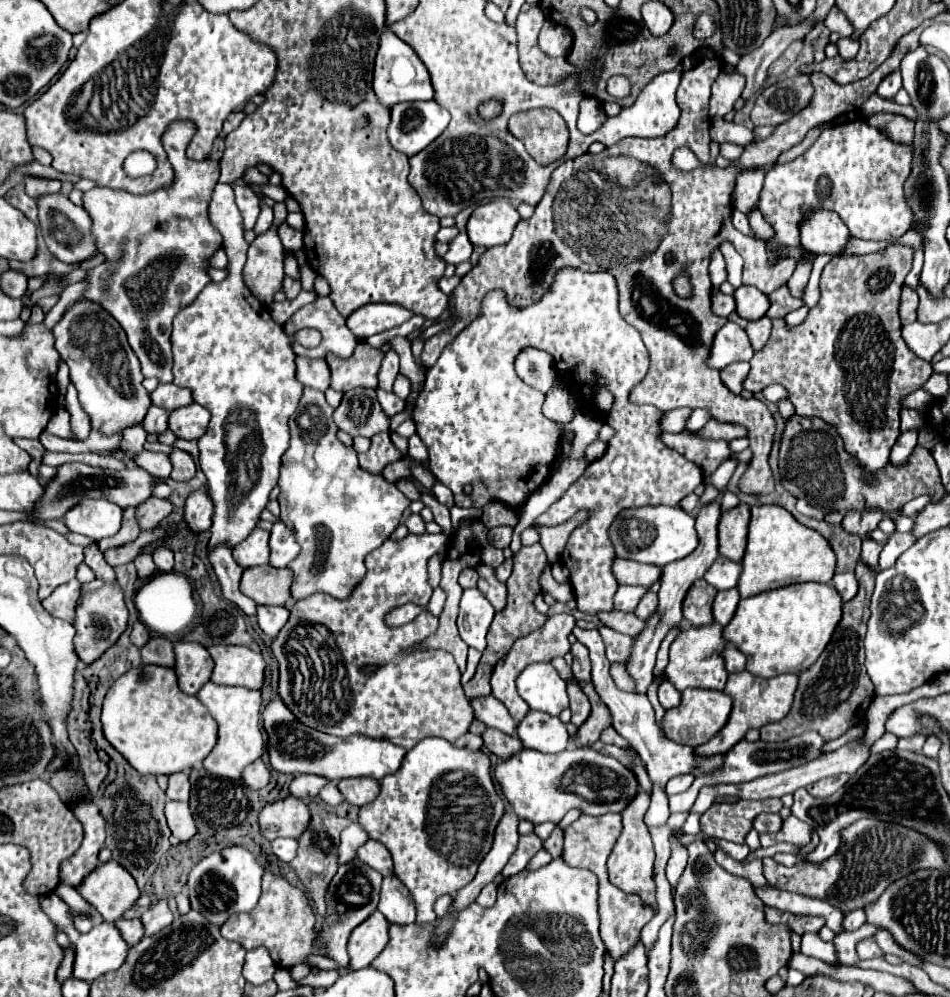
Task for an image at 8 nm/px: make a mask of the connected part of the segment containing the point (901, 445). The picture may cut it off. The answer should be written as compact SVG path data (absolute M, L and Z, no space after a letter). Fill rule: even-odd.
M915 431L901 433L897 443L891 449L891 463L893 465L905 465L909 461L909 455L913 453L915 445L917 445L917 433Z

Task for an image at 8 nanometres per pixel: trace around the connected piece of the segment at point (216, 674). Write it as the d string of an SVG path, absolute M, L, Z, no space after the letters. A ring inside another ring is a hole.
M213 645L209 653L215 661L211 681L217 685L243 685L261 689L265 681L265 659L243 645Z

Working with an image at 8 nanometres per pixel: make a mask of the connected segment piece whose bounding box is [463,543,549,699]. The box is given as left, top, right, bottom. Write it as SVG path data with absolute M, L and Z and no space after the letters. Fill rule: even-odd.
M537 543L537 545L531 545L531 547L521 547L523 549L523 563L515 563L513 565L513 573L511 577L507 579L507 589L509 589L509 603L505 607L505 611L497 613L491 627L489 627L489 633L487 633L487 649L479 661L479 667L477 667L477 673L475 677L463 685L465 689L465 695L469 699L477 699L477 697L487 697L491 695L491 687L489 687L489 679L491 679L491 673L493 673L493 667L497 665L497 661L501 657L505 657L511 649L511 645L523 637L523 635L529 635L531 631L539 629L543 623L545 623L545 615L537 613L535 611L535 605L533 605L533 599L541 593L541 585L539 585L539 577L541 577L541 571L549 565L547 557L545 557L545 551L543 547Z

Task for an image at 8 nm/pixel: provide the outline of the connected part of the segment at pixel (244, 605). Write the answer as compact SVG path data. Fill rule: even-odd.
M217 547L217 551L209 551L209 561L211 561L215 575L217 575L217 581L223 589L223 597L229 599L231 603L235 603L245 615L249 615L249 617L255 615L257 603L253 599L245 597L239 589L243 567L237 565L231 551L227 547Z

